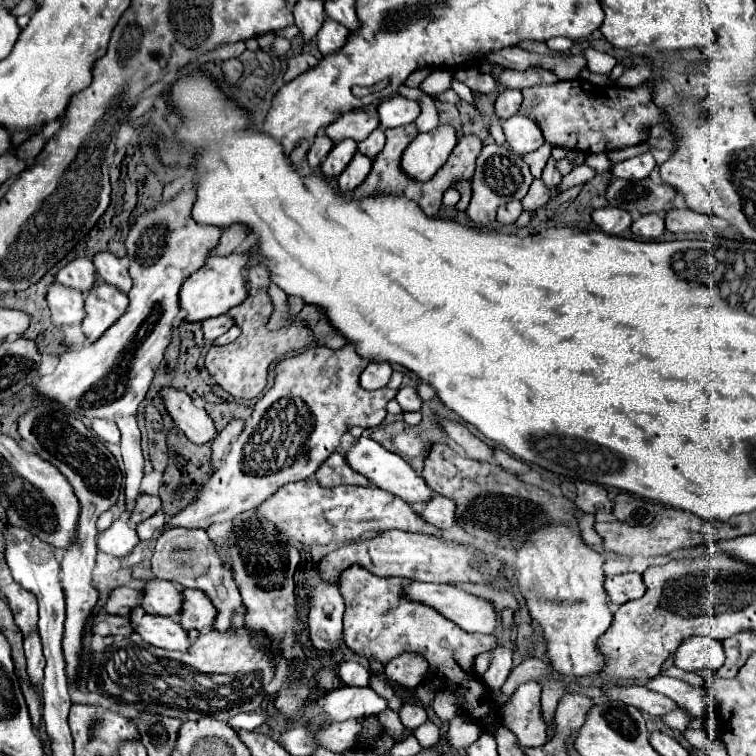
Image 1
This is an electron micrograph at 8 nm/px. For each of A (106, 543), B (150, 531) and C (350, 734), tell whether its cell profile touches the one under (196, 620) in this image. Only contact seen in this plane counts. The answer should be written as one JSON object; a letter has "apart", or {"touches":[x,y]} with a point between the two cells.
{"A":"apart","B":"apart","C":"apart"}

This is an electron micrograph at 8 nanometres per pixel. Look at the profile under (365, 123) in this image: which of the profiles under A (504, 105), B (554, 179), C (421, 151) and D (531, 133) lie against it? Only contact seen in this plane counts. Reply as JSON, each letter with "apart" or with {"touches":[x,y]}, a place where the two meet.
{"A":"apart","B":"apart","C":"apart","D":"apart"}

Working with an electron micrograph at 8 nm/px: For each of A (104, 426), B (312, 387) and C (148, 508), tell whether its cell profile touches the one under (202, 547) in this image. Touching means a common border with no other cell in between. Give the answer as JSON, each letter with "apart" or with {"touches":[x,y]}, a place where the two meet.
{"A":"apart","B":{"touches":[185,527]},"C":"apart"}

